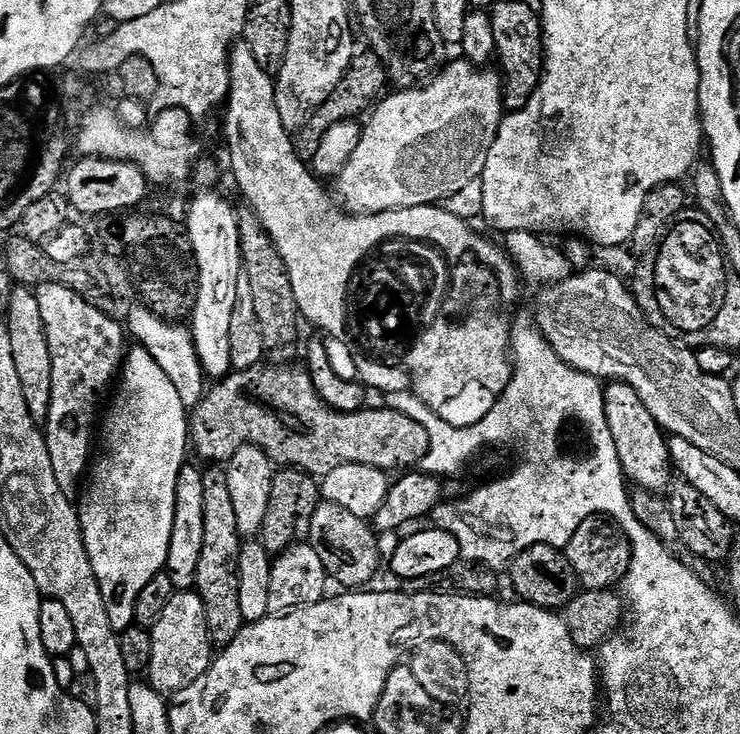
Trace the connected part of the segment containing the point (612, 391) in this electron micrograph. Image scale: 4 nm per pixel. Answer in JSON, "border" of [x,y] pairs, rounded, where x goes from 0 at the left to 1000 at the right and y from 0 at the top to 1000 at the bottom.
{"border":[[[826,519],[818,527],[816,552],[819,553],[820,579],[830,595],[836,629],[845,650],[861,663],[876,670],[899,672],[907,666],[911,636],[904,616],[903,597],[878,559],[868,548],[866,540],[854,526],[838,519]]]}

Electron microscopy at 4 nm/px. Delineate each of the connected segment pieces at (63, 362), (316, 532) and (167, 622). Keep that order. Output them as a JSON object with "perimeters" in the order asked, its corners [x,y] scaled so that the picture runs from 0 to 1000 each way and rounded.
{"perimeters":[[[[55,387],[49,392],[49,405],[51,417],[57,421],[57,440],[62,444],[62,466],[68,466],[68,499],[73,499],[73,531],[68,542],[65,569],[57,587],[62,608],[68,613],[68,631],[73,634],[73,651],[78,651],[84,673],[97,678],[108,665],[108,653],[112,649],[115,653],[122,638],[122,623],[127,616],[124,593],[128,589],[131,593],[132,589],[130,565],[136,565],[135,549],[141,545],[141,533],[149,526],[153,527],[168,499],[170,447],[164,437],[149,433],[138,422],[127,418],[115,403],[107,403],[88,387]]],[[[434,684],[424,695],[419,711],[416,736],[422,747],[430,749],[430,760],[435,760],[435,771],[441,771],[445,786],[461,796],[465,804],[486,804],[508,785],[514,774],[514,741],[508,737],[511,725],[497,708],[484,706],[484,700],[473,700],[473,695],[462,695],[462,689]]],[[[239,804],[203,862],[207,891],[197,914],[197,926],[212,946],[232,951],[236,943],[253,944],[280,922],[289,898],[289,879],[278,845],[278,826],[265,805]]]]}

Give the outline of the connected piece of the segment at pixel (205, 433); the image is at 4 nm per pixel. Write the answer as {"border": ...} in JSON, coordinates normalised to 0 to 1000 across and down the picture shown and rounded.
{"border":[[[357,493],[353,495],[350,500],[343,500],[341,503],[327,503],[324,505],[314,504],[296,520],[288,522],[288,529],[282,527],[280,533],[276,534],[273,546],[270,546],[264,556],[258,557],[257,561],[257,605],[262,613],[265,609],[265,616],[273,625],[281,627],[276,629],[308,629],[322,613],[328,610],[330,605],[350,606],[373,635],[388,635],[391,638],[405,639],[411,643],[420,644],[422,649],[427,651],[436,651],[443,647],[446,640],[457,640],[457,635],[468,635],[469,632],[505,635],[518,643],[535,646],[542,640],[561,639],[568,628],[572,627],[581,609],[581,597],[578,595],[578,587],[565,575],[559,575],[559,569],[554,569],[542,561],[535,561],[532,557],[523,553],[515,553],[515,556],[503,556],[504,553],[497,553],[484,561],[458,561],[457,559],[451,559],[441,546],[438,546],[438,544],[435,544],[435,541],[432,541],[430,531],[424,526],[424,520],[422,519],[422,512],[416,508],[415,500],[400,500],[401,497],[399,495],[369,496],[366,493]]]}

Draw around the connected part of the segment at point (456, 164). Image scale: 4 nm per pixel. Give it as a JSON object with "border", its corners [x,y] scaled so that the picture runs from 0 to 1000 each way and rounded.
{"border":[[[619,79],[612,87],[611,83],[601,86],[592,102],[588,106],[580,108],[572,117],[564,117],[550,123],[535,123],[531,124],[531,131],[520,129],[507,143],[507,147],[509,146],[508,154],[499,161],[497,170],[495,168],[491,170],[486,181],[486,192],[484,193],[484,204],[478,204],[478,210],[473,210],[473,221],[468,221],[468,226],[461,232],[457,241],[459,267],[465,271],[466,278],[464,282],[476,292],[496,292],[499,289],[526,289],[534,283],[547,283],[549,281],[595,278],[603,270],[608,270],[608,264],[619,264],[619,259],[626,259],[632,249],[647,245],[650,237],[654,236],[657,215],[662,210],[662,199],[668,199],[668,188],[673,183],[676,169],[681,165],[684,157],[681,117],[677,99],[674,97],[662,97],[658,91],[642,90],[632,80]]]}

